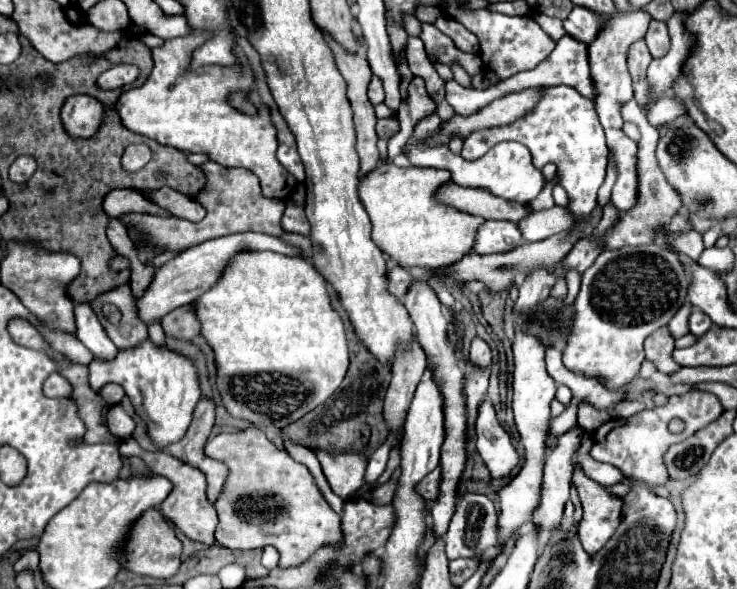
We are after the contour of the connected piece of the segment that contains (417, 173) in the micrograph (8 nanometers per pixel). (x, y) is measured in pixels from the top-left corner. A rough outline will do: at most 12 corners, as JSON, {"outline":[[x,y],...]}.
{"outline":[[447,170],[359,176],[373,242],[397,266],[471,252],[483,220],[433,200]]}

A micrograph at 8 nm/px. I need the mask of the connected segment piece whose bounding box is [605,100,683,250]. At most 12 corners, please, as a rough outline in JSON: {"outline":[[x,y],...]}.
{"outline":[[635,100],[623,118],[641,130],[639,200],[607,234],[609,250],[653,242],[683,208],[657,166],[657,128]]}

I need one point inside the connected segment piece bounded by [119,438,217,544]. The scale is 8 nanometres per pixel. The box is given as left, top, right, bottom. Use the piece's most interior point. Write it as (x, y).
(187, 507)

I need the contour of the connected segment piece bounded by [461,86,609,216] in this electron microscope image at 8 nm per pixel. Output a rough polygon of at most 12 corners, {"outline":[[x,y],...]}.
{"outline":[[553,86],[525,118],[471,134],[477,160],[505,140],[557,164],[567,210],[591,214],[607,144],[595,106]]}

